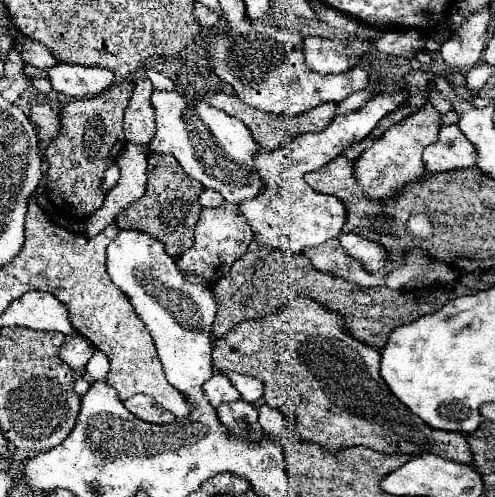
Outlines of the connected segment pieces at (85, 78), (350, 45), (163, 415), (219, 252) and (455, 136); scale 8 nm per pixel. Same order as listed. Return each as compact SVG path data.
M55 64L47 76L53 90L75 98L93 98L113 84L113 72L101 66Z
M361 24L352 42L309 36L303 42L305 62L319 74L341 74L353 68L367 52L369 44L379 36L376 28Z
M137 394L129 400L123 402L123 406L137 418L141 418L143 422L151 422L151 424L171 424L175 422L175 416L167 410L163 410L151 396L145 394Z
M225 202L221 208L203 208L195 226L195 244L179 256L179 270L207 278L209 284L215 284L219 278L229 274L233 262L247 252L251 240L253 232L237 206Z
M455 124L443 126L437 142L425 148L423 164L427 172L447 172L457 168L457 164L461 164L461 168L475 166L473 146L469 146L469 140L465 140L463 132Z

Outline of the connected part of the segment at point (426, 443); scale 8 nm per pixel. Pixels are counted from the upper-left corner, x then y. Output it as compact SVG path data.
M329 312L329 316L333 314L333 324L331 324L331 318L323 320L315 320L315 318L291 318L291 316L285 316L285 318L261 318L261 320L245 320L241 322L233 332L229 332L227 336L223 336L221 340L215 340L213 344L213 366L215 370L233 370L233 372L241 372L241 374L249 374L253 378L259 378L263 382L263 390L265 390L265 402L277 410L281 410L285 416L293 416L297 420L297 436L305 442L313 442L313 444L321 444L323 448L327 450L339 450L339 448L347 448L347 446L367 446L371 450L377 450L377 452L383 452L383 454L439 454L447 460L455 460L455 462L463 462L463 464L471 464L473 462L473 456L471 456L471 448L465 440L463 434L459 432L445 432L445 430L435 430L431 426L427 426L419 416L415 416L413 412L409 412L409 408L405 408L405 404L401 404L395 394L387 388L387 384L383 382L383 378L379 376L380 368L380 352L377 352L375 348L365 348L365 344L353 340L345 328L341 326L341 316L337 318L337 312Z

